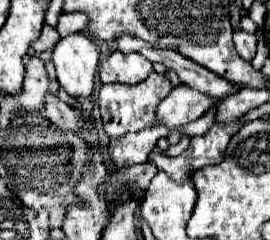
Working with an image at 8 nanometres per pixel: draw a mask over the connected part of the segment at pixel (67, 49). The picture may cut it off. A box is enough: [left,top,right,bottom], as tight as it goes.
[52,32,98,98]

